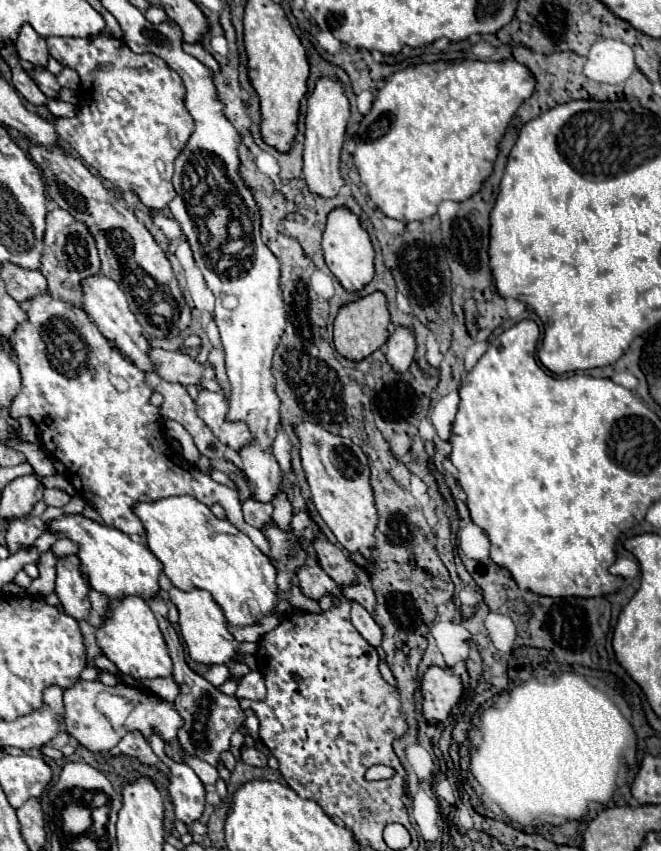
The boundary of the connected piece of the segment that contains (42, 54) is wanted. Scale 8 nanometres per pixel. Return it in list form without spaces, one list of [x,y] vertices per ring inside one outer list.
[[[24,25],[18,41],[16,41],[16,51],[18,57],[24,61],[30,61],[32,65],[46,65],[48,63],[48,47],[46,47],[46,39],[40,37],[30,25]]]

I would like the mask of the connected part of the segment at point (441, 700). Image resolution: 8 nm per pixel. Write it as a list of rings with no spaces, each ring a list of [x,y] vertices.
[[[430,667],[420,683],[422,717],[428,723],[444,721],[462,695],[462,681],[448,667]]]

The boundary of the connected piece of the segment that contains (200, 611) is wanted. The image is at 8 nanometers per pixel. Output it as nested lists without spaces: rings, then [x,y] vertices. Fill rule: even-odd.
[[[170,587],[168,595],[170,595],[170,601],[176,605],[176,609],[180,613],[180,633],[182,633],[182,639],[184,639],[184,645],[186,645],[190,657],[196,663],[226,665],[228,661],[232,661],[236,657],[238,643],[228,633],[226,617],[222,613],[222,609],[214,603],[214,599],[208,591],[204,591],[204,589],[182,591],[178,587]]]

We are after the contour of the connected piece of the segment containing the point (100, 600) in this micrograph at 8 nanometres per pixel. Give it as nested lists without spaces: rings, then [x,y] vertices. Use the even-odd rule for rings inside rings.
[[[90,589],[88,591],[88,599],[90,599],[90,603],[92,603],[92,623],[98,623],[100,619],[104,619],[104,611],[106,611],[106,605],[108,605],[108,597],[106,595],[102,595],[102,593],[98,593],[98,591],[94,591],[94,589]]]

